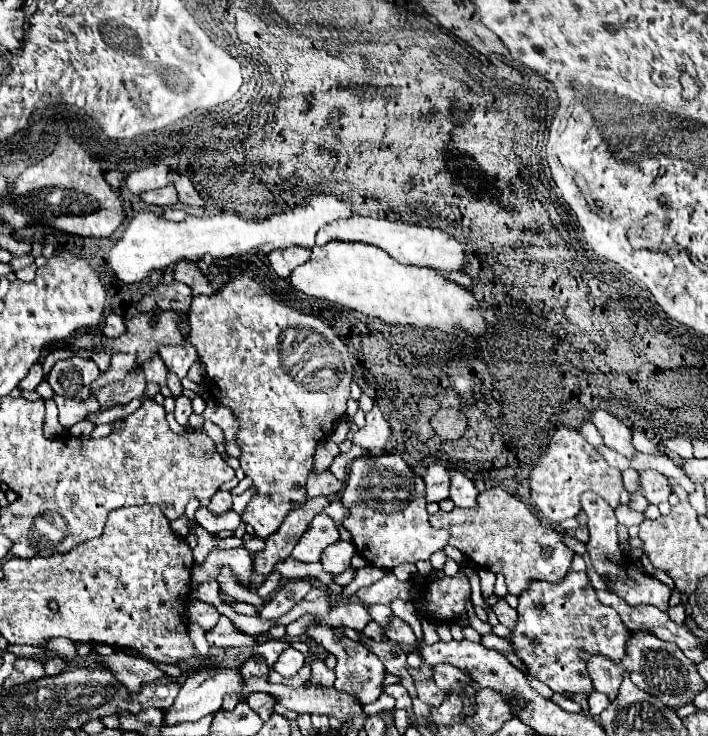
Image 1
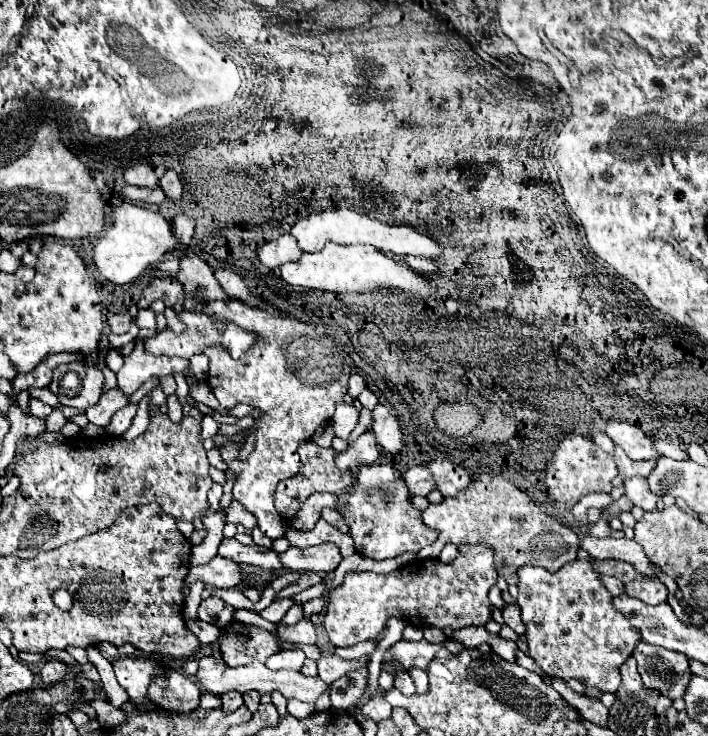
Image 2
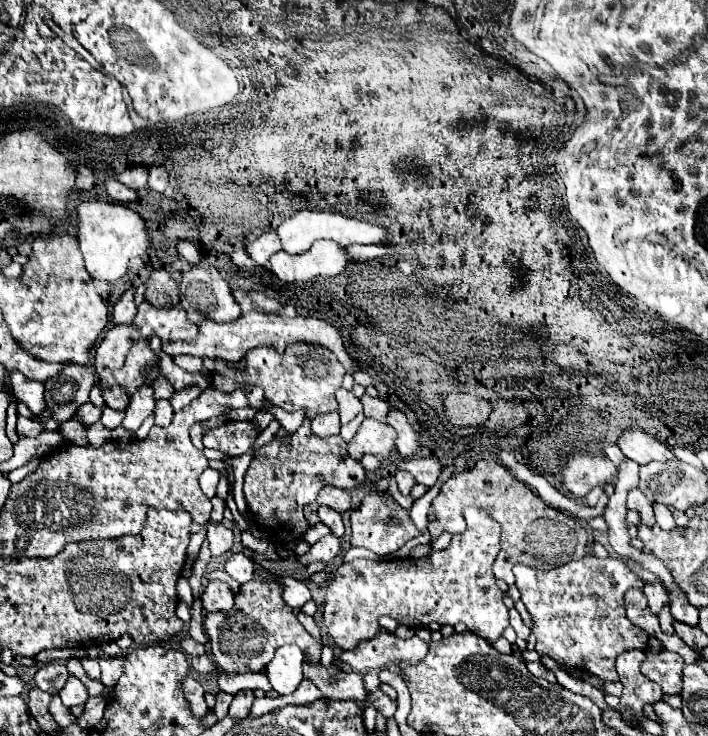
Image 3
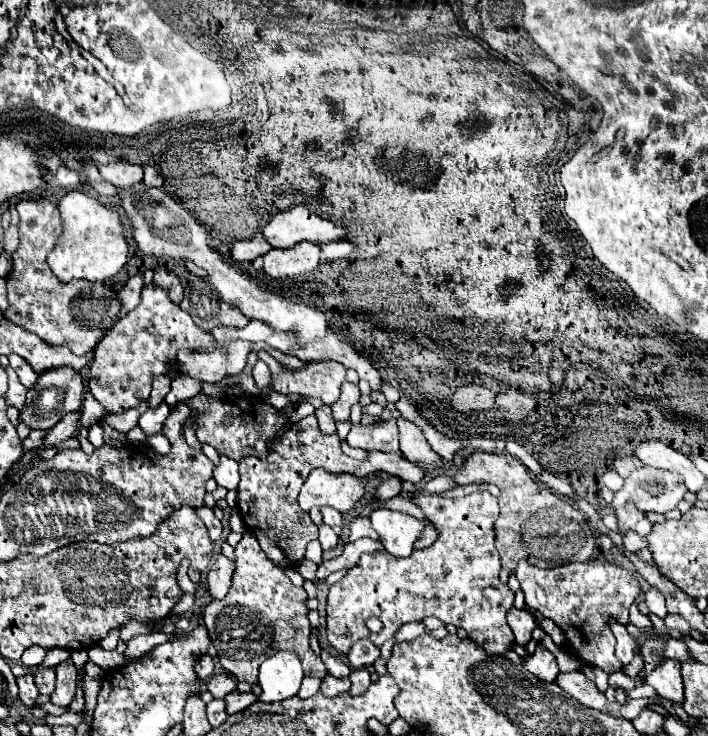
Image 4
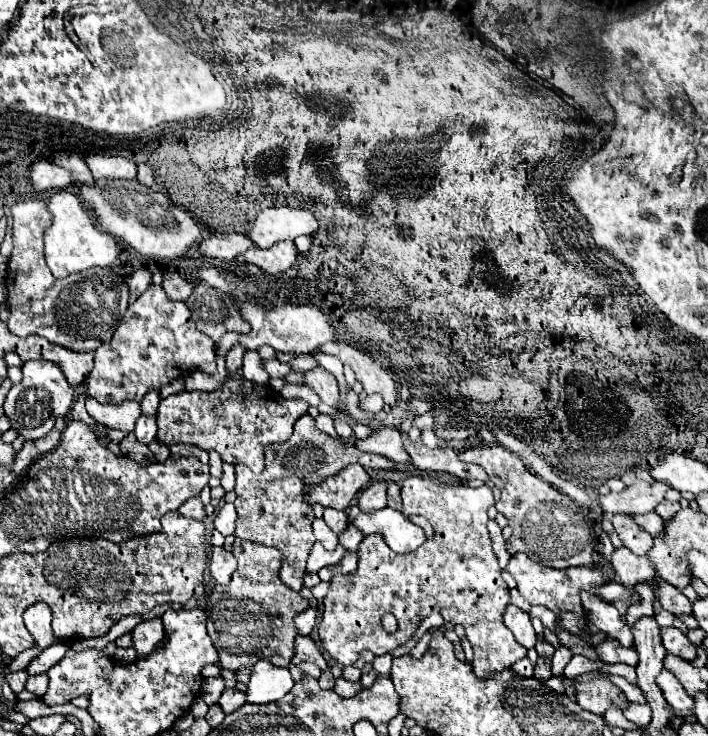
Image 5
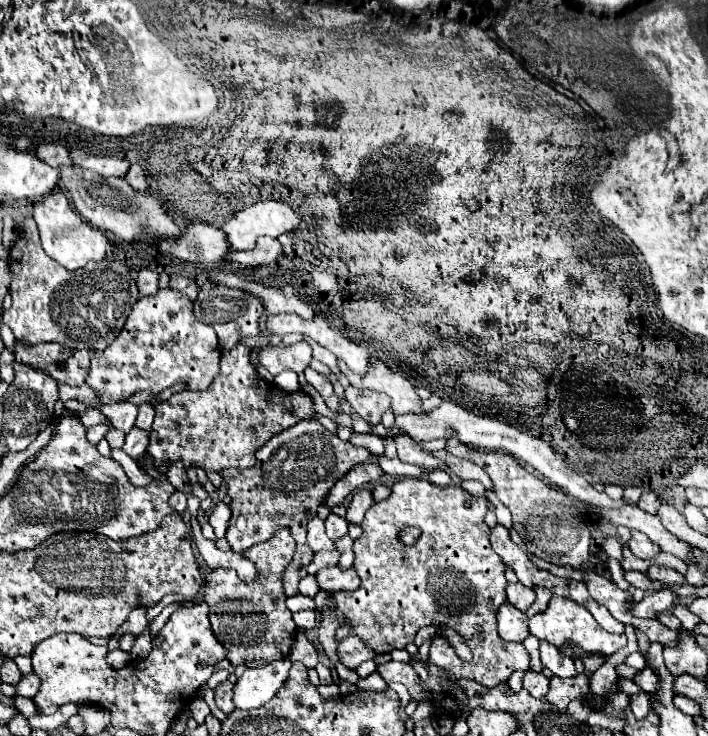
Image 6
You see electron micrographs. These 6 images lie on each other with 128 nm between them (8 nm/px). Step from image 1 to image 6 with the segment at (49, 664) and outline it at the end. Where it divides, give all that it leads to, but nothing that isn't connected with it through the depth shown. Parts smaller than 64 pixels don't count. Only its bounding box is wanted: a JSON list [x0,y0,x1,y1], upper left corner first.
[16,674,40,698]

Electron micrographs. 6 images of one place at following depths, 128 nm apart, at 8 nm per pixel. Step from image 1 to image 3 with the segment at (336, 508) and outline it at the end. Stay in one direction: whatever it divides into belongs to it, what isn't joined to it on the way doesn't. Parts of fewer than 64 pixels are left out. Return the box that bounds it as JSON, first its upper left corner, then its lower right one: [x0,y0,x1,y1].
[318,506,344,538]

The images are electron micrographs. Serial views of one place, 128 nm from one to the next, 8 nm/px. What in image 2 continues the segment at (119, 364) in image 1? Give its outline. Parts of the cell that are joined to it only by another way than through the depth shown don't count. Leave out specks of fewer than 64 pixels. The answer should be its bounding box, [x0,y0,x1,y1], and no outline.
[118,342,188,396]

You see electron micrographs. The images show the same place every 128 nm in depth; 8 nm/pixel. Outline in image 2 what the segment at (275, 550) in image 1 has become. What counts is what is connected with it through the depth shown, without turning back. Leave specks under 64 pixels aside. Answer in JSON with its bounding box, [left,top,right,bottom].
[290,494,338,530]

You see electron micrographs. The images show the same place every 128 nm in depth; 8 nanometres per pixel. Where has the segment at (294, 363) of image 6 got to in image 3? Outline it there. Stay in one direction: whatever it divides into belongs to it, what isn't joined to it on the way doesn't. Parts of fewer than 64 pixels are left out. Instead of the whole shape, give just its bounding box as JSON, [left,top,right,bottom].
[246,386,264,410]

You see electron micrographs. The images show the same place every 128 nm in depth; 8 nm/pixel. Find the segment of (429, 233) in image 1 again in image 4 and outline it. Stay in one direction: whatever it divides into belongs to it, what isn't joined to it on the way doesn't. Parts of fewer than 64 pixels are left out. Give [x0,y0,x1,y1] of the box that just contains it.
[264,206,348,248]

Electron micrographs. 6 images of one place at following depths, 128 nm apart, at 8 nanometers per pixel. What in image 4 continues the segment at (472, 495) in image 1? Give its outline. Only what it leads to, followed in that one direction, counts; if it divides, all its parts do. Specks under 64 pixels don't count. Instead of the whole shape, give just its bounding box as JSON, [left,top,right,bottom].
[238,416,426,566]

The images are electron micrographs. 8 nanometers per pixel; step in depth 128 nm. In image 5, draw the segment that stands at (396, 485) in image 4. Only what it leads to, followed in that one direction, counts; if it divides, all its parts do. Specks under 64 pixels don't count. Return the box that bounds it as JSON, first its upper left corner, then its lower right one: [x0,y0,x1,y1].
[358,482,386,512]

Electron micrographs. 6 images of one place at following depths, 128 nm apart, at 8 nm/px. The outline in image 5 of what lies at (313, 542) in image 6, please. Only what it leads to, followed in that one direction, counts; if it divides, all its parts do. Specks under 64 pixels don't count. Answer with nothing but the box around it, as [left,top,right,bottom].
[314,520,338,550]

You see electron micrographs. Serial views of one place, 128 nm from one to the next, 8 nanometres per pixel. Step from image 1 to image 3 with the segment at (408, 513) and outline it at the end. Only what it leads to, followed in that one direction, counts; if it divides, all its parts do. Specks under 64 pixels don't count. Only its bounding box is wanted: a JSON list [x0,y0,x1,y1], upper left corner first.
[350,488,422,556]

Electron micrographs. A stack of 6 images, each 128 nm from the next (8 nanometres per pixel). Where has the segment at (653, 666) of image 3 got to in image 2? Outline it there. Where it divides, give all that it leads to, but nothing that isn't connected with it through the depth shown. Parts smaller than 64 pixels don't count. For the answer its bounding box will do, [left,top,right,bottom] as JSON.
[634,642,692,700]

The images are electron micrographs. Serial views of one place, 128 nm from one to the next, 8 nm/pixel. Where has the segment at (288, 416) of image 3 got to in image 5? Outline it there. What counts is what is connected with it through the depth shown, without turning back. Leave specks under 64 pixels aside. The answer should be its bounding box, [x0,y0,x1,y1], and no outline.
[316,414,338,438]

